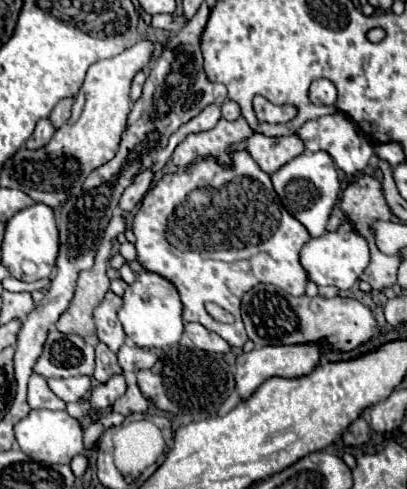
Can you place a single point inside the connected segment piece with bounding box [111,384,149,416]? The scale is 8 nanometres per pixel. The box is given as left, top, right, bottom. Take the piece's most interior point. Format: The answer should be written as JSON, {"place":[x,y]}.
{"place":[132,401]}

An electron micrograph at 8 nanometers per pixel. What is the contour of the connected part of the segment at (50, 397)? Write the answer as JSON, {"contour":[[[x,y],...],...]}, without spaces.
{"contour":[[[31,374],[29,380],[29,406],[35,410],[65,410],[63,400],[51,392],[47,380],[39,374]]]}

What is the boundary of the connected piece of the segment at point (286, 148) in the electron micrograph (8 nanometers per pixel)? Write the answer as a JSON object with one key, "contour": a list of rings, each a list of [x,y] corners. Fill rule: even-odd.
{"contour":[[[253,134],[247,140],[247,150],[253,156],[253,160],[269,174],[273,174],[275,170],[279,170],[285,162],[289,162],[291,158],[299,156],[305,150],[303,140],[295,134],[295,136],[279,136],[279,138],[271,138],[265,134]]]}

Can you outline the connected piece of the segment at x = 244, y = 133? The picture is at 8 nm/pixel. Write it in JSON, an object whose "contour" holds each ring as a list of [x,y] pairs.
{"contour":[[[237,118],[235,122],[223,120],[207,130],[207,132],[197,132],[187,136],[173,152],[173,162],[179,168],[189,166],[195,158],[203,158],[203,156],[221,156],[221,164],[229,164],[231,162],[231,152],[229,146],[237,144],[245,138],[249,138],[253,134],[253,130],[247,126],[247,122],[243,118]]]}

